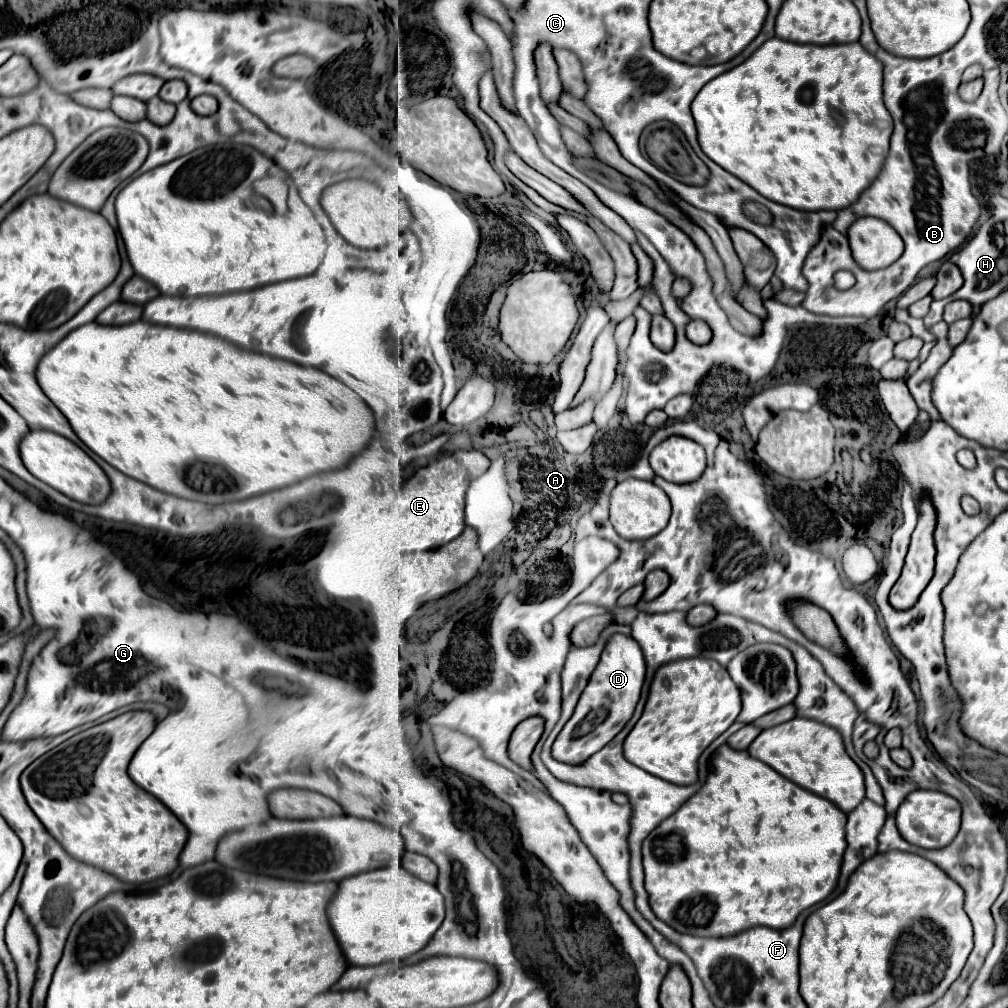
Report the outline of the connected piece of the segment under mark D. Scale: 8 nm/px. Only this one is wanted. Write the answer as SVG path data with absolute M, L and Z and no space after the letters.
M614 634L604 646L600 662L594 668L572 718L558 734L552 746L552 756L566 764L580 764L588 756L598 752L602 746L606 746L632 718L640 698L644 672L646 672L646 662L642 656L642 648L638 648L638 642L632 636Z

